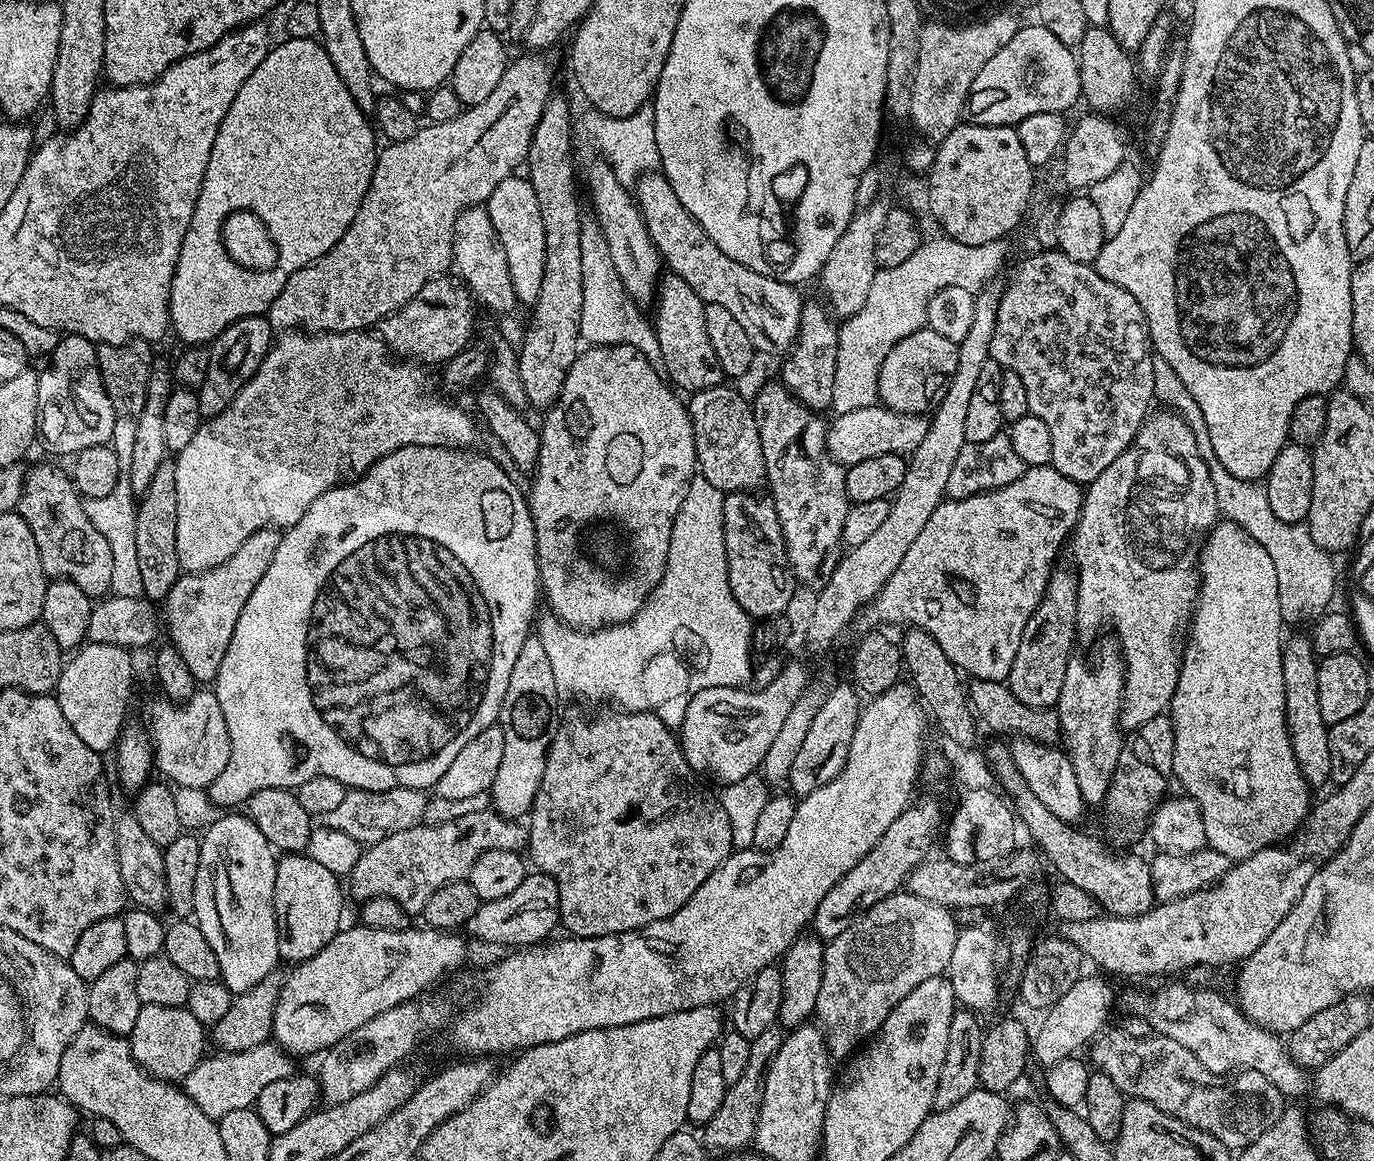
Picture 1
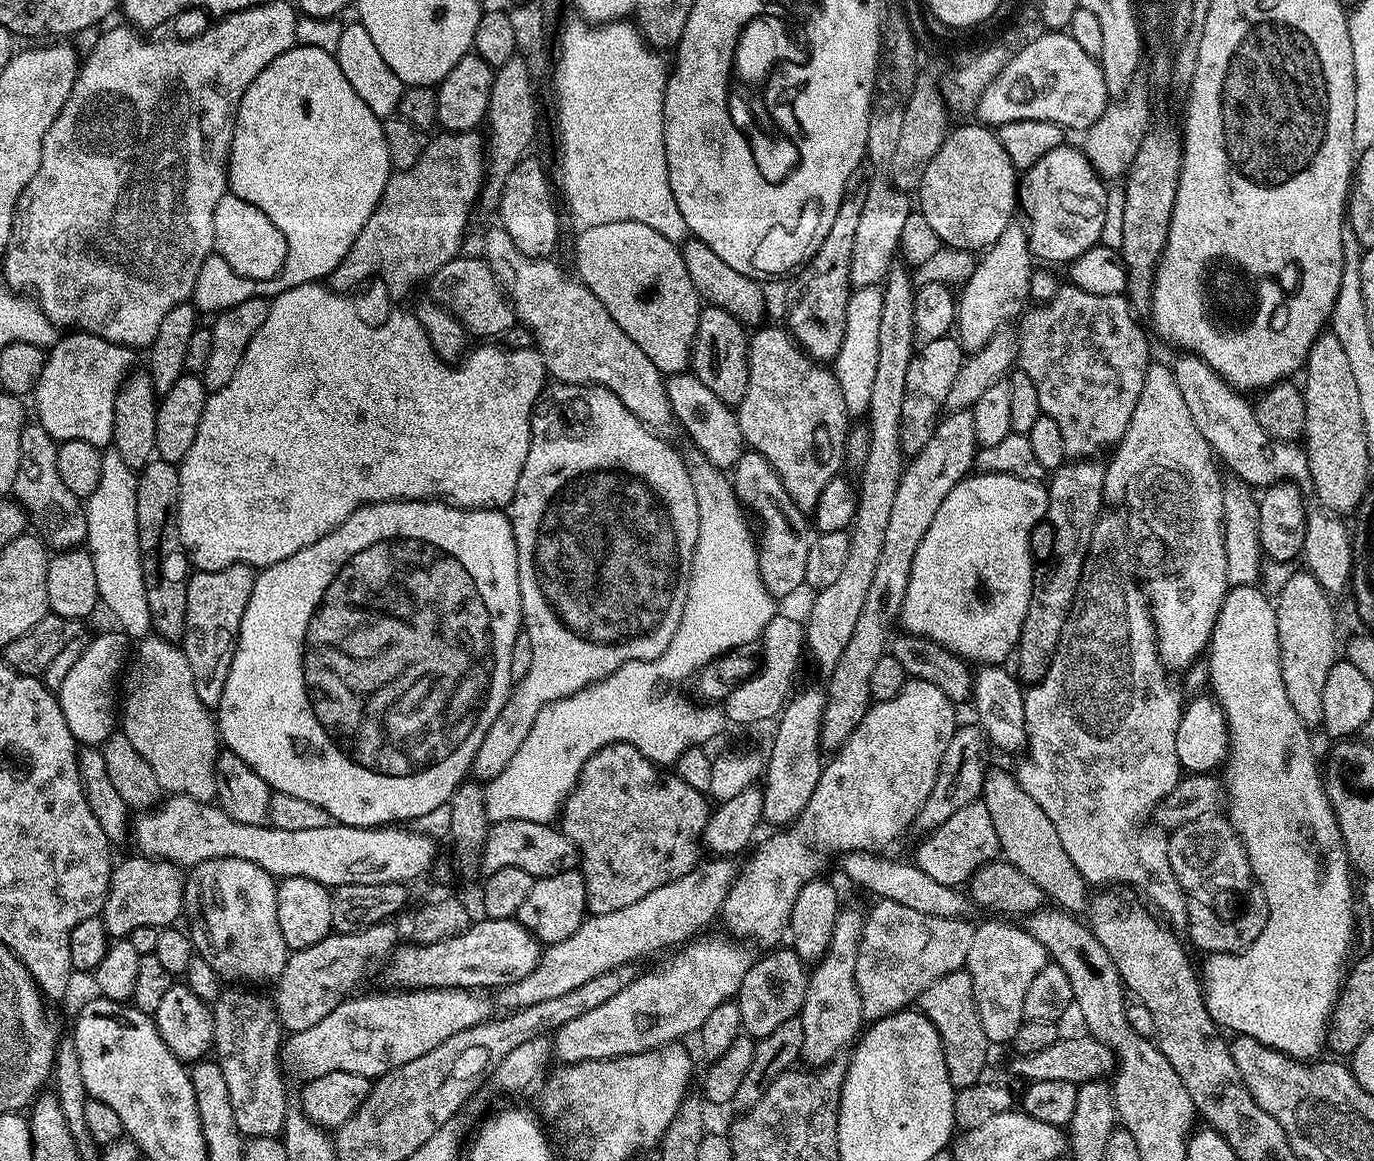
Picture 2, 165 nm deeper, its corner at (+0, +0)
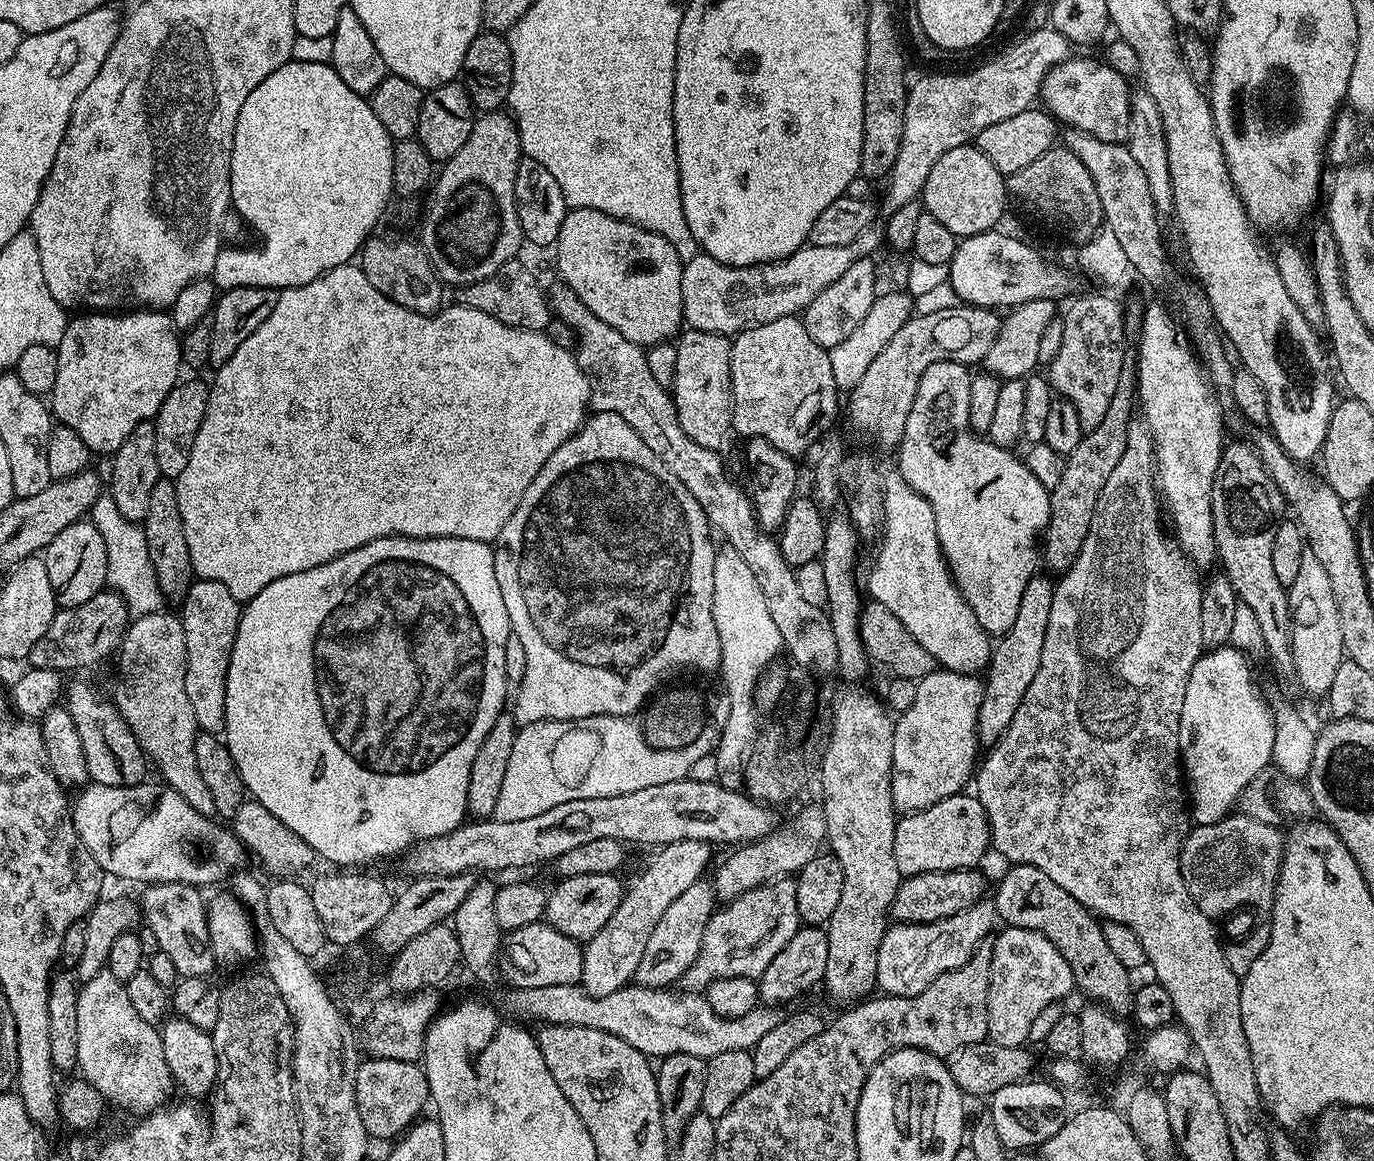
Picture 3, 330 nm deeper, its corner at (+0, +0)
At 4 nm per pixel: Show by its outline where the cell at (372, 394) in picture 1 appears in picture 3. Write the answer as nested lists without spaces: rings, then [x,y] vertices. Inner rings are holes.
[[[356,262],[338,266],[318,278],[314,278],[314,282],[283,289],[277,295],[276,305],[270,318],[266,318],[266,322],[262,322],[262,326],[258,326],[258,330],[254,330],[254,334],[250,334],[250,338],[246,338],[246,342],[242,342],[242,346],[238,346],[238,351],[234,353],[234,358],[230,358],[230,362],[219,365],[215,369],[216,377],[210,380],[208,389],[206,414],[202,418],[202,426],[198,426],[198,438],[194,438],[194,450],[190,450],[190,462],[186,462],[186,470],[182,470],[182,474],[175,477],[174,480],[178,494],[178,514],[182,514],[182,530],[186,534],[186,546],[190,550],[192,570],[199,579],[222,582],[222,586],[226,586],[226,590],[230,590],[230,594],[234,594],[236,600],[247,602],[258,594],[262,594],[262,590],[266,590],[266,586],[270,586],[270,582],[278,582],[278,578],[286,578],[290,574],[298,574],[302,570],[310,570],[314,566],[322,566],[336,556],[346,554],[358,546],[366,546],[383,536],[474,538],[475,540],[495,541],[502,526],[506,526],[506,522],[510,522],[510,514],[514,514],[514,510],[518,510],[518,502],[522,502],[522,494],[526,494],[530,482],[534,482],[534,478],[538,474],[538,470],[542,470],[546,458],[550,458],[550,454],[554,454],[554,450],[558,450],[558,446],[566,443],[583,426],[590,412],[592,387],[588,384],[588,377],[578,366],[575,355],[550,342],[550,338],[544,332],[531,332],[515,328],[509,324],[498,322],[498,318],[490,318],[490,314],[486,314],[482,310],[468,308],[459,302],[453,304],[453,308],[441,307],[440,311],[435,312],[432,316],[418,314],[414,310],[406,310],[406,306],[398,306],[398,302],[386,298],[386,294],[374,290],[374,286],[370,286],[370,278],[366,278],[366,274]]]

